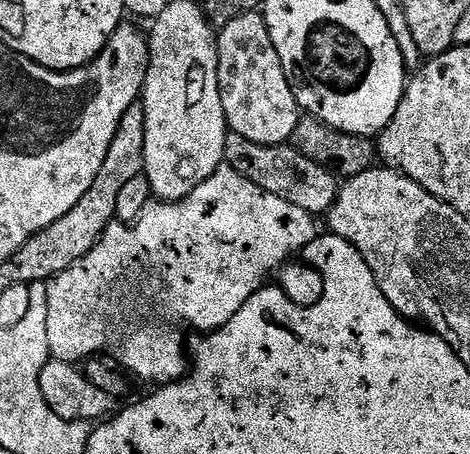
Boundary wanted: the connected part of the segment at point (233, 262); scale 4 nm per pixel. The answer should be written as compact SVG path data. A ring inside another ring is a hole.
M228 167L214 171L211 179L199 183L181 201L146 205L131 227L125 223L108 225L89 254L48 282L50 358L81 363L104 355L122 370L130 369L153 385L149 387L175 384L187 373L185 329L198 329L198 334L208 335L223 328L243 303L266 284L265 277L273 272L274 276L292 253L300 254L319 236L313 221L314 214L303 211L303 207L263 191Z

